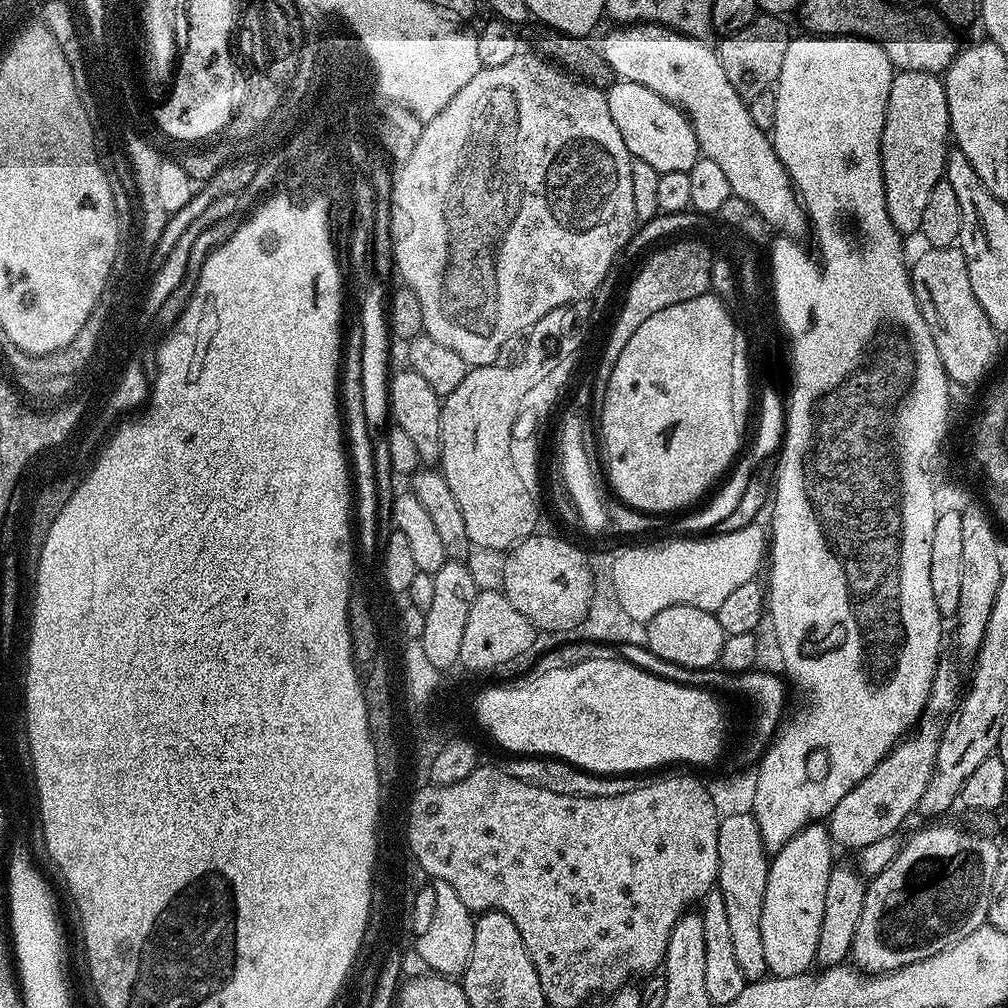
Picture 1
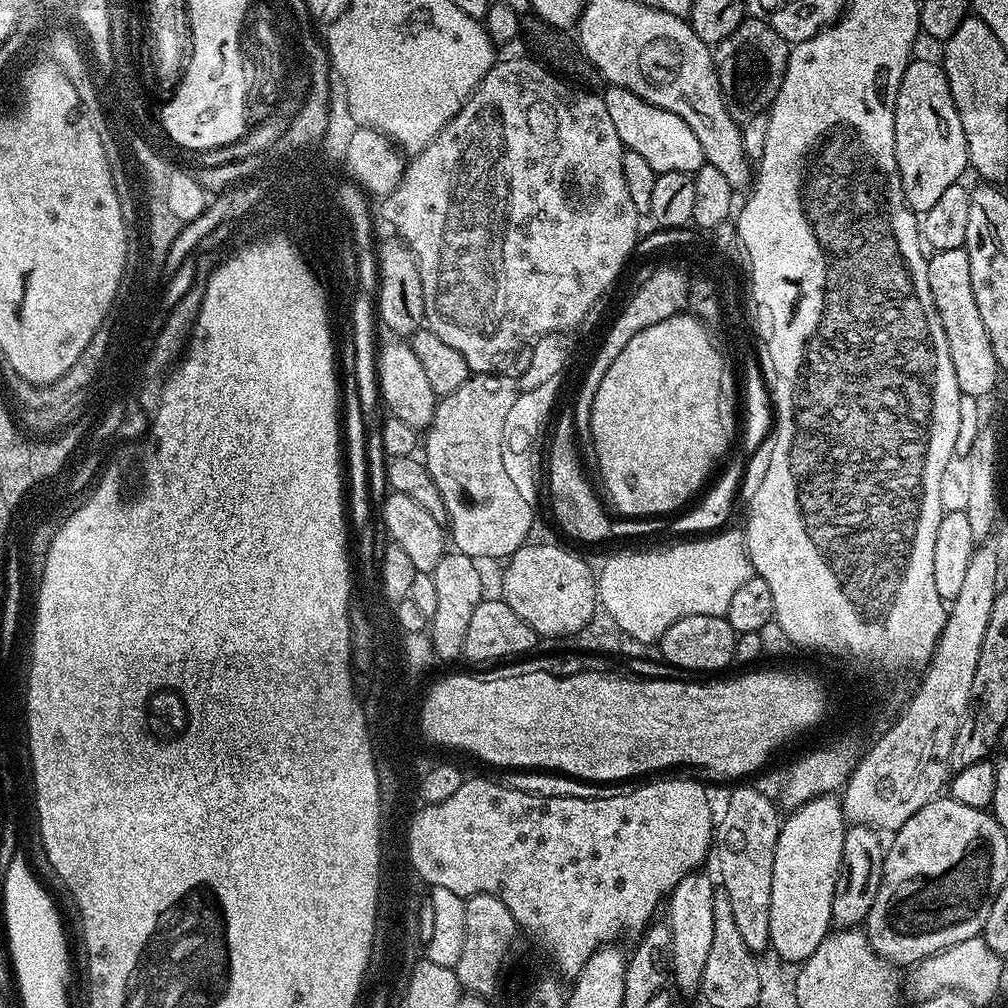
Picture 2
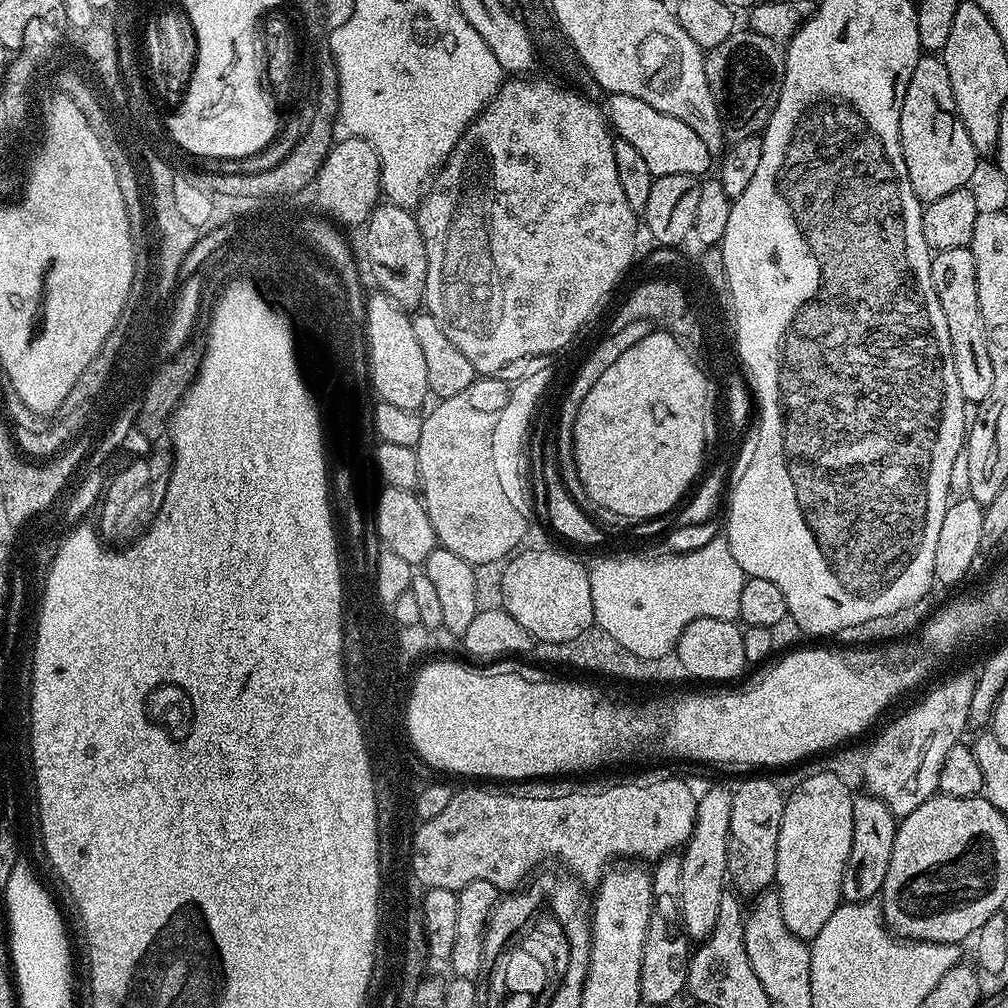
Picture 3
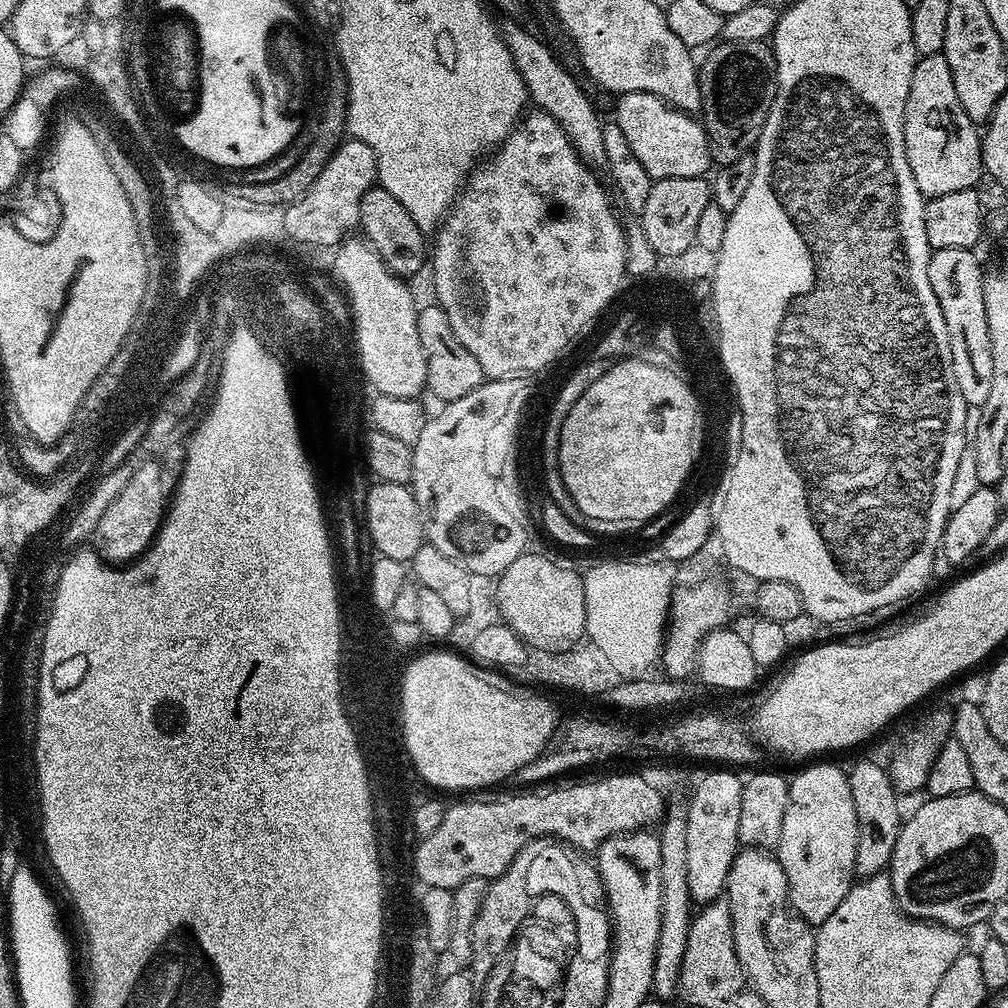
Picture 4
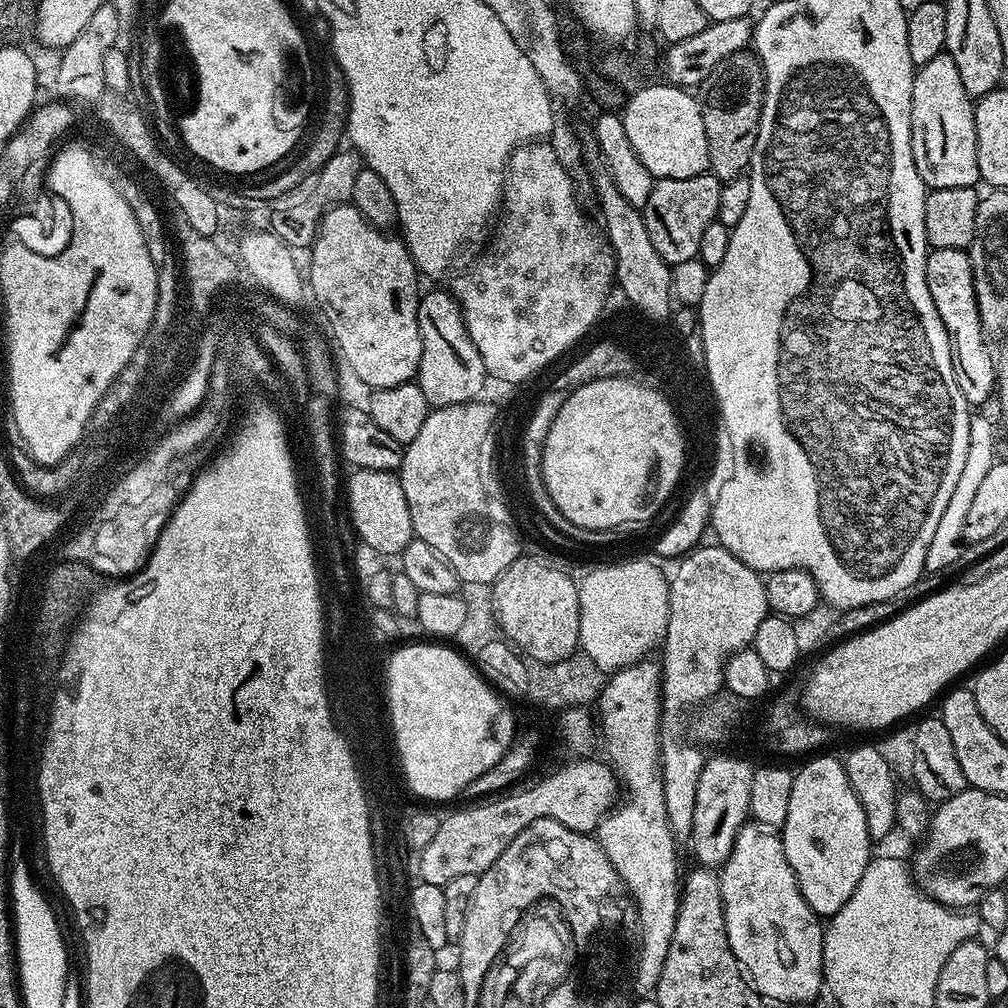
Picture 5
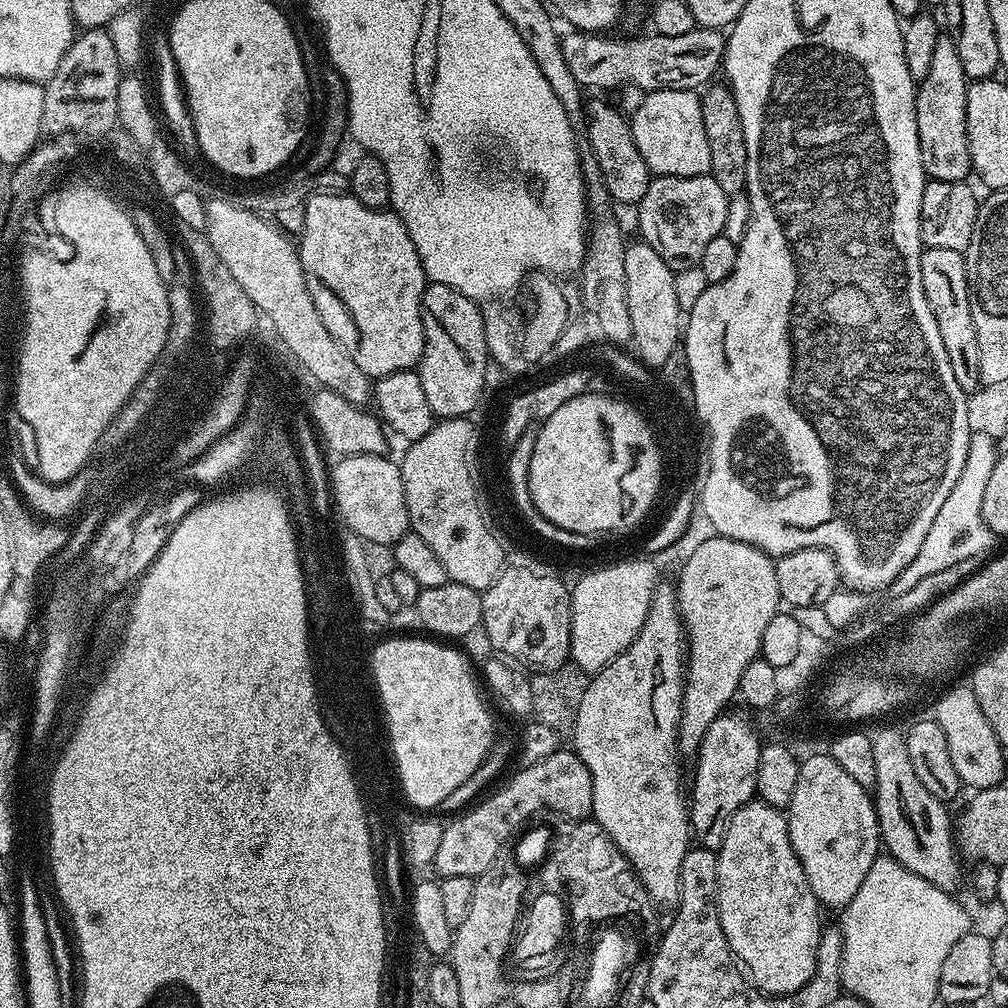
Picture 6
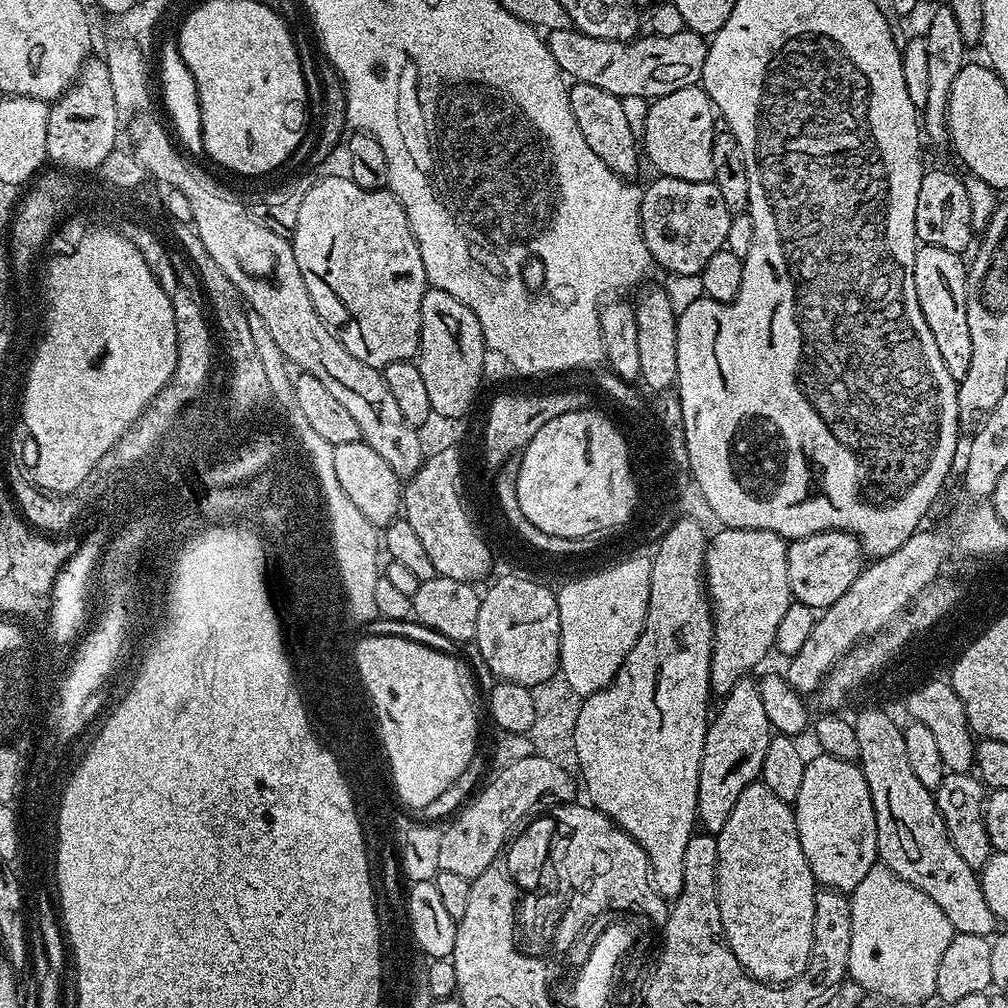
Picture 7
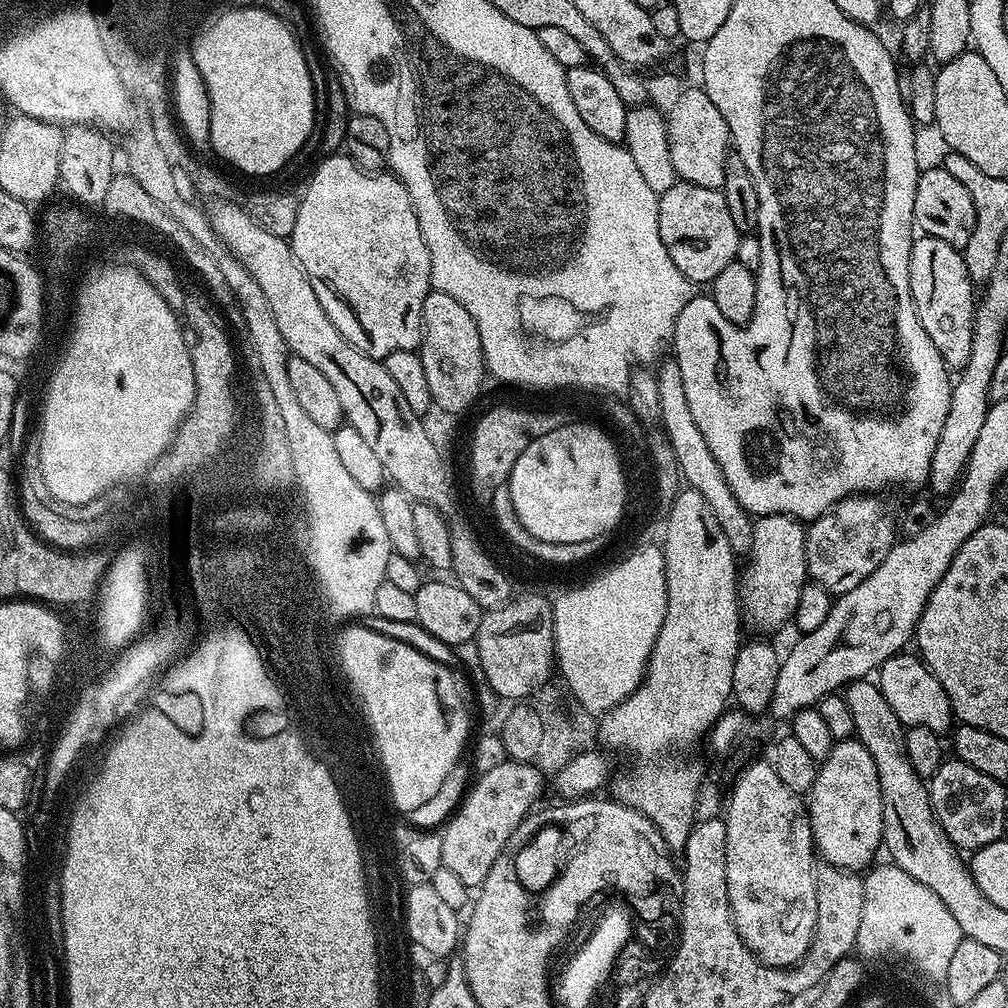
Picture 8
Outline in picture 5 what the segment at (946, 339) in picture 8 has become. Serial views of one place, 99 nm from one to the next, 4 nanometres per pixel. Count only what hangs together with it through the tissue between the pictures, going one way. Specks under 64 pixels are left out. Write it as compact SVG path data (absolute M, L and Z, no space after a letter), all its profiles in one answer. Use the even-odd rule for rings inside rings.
M934 248L928 253L926 262L926 286L930 290L930 298L934 298L934 306L938 310L938 318L942 318L942 326L948 331L948 341L952 344L952 365L954 378L958 378L958 390L966 398L970 406L984 403L993 397L996 389L996 362L994 352L988 349L990 343L982 326L982 318L978 314L978 302L974 294L974 274L972 273L972 257L962 248Z

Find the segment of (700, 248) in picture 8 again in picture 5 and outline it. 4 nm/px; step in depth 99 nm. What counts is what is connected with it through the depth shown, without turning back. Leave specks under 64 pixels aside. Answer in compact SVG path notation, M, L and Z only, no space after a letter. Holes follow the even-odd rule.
M711 174L656 180L654 190L650 190L650 202L646 202L642 211L646 230L650 230L650 242L654 242L654 250L658 250L658 254L662 254L670 266L699 257L702 233L706 226L717 223L721 183L718 177Z

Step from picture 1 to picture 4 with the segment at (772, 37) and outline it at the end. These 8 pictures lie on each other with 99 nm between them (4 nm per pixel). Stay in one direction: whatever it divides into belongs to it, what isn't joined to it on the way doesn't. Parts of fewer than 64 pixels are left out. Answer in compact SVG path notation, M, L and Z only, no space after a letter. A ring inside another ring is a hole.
M768 40L758 42L720 42L707 53L704 64L699 65L700 89L704 95L702 123L708 134L708 147L717 165L727 166L738 162L738 158L749 155L760 141L770 106L776 97L776 56Z

